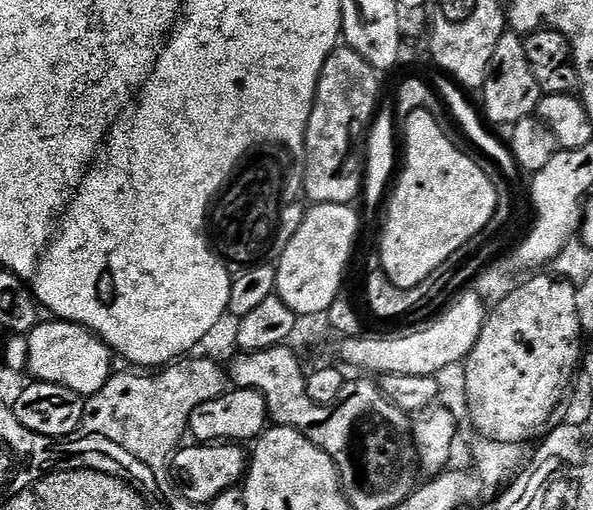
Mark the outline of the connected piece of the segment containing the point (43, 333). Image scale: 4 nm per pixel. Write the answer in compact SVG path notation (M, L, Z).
M57 318L39 322L28 336L29 375L43 384L68 386L84 398L89 398L104 390L112 375L110 347L95 332L89 332L79 324L69 324Z

